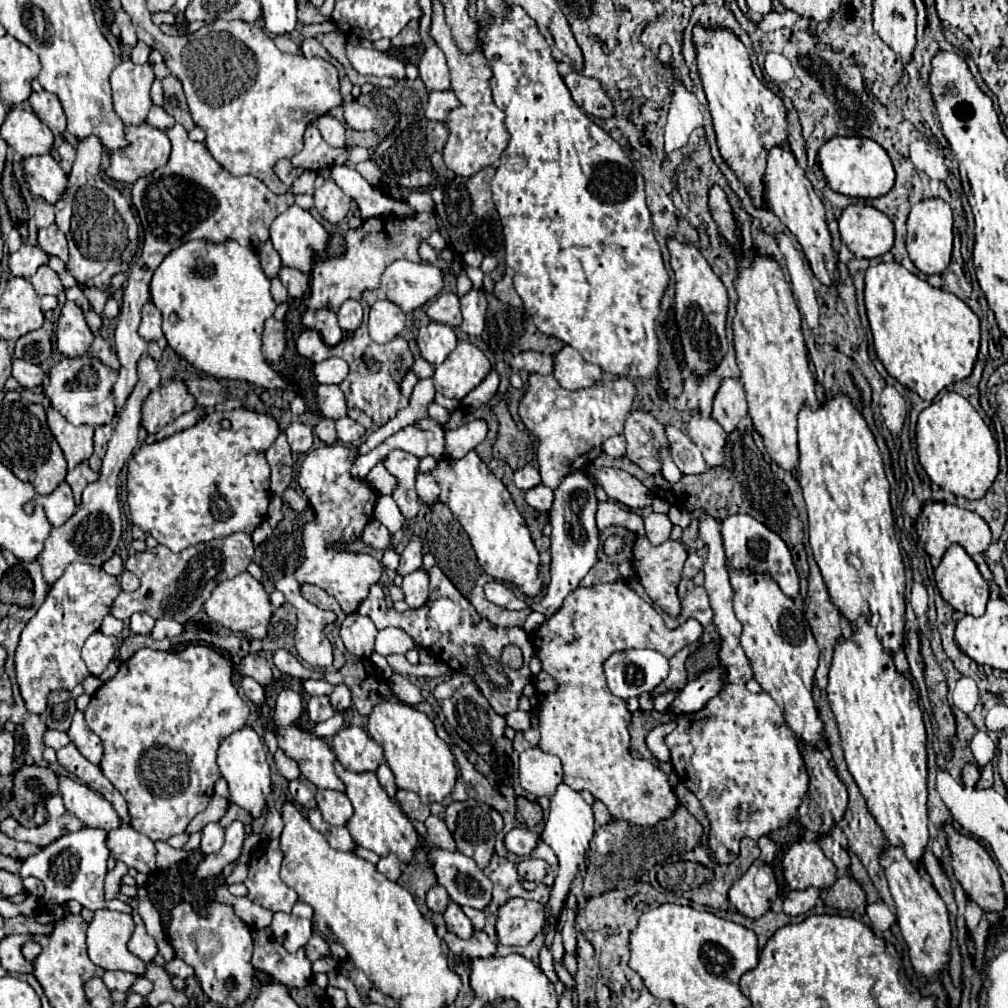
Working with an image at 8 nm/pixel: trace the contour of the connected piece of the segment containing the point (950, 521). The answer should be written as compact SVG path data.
M942 501L924 503L922 513L916 519L916 533L918 533L918 539L922 543L922 549L930 557L936 557L936 559L942 559L942 555L946 553L946 549L952 543L958 543L960 547L964 547L964 551L970 557L976 553L984 553L990 545L990 529L976 513L970 513L966 509L960 509L956 505L942 503Z

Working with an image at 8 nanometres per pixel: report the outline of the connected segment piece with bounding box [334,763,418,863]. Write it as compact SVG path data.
M340 763L334 765L338 777L342 779L342 783L346 785L346 795L352 801L354 807L354 815L350 817L350 821L346 823L352 839L356 841L356 845L366 847L374 853L378 853L380 857L386 857L388 853L398 855L398 859L402 863L408 863L414 855L414 849L418 847L418 833L412 827L410 819L402 813L402 809L386 795L386 791L382 789L378 775L374 771L370 773L350 773L348 769L342 769Z

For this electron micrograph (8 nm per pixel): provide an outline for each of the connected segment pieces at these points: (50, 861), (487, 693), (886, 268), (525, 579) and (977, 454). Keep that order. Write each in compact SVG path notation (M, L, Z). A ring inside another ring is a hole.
M82 827L76 833L68 833L58 841L42 847L36 855L30 855L22 861L20 877L36 877L44 883L46 893L44 901L50 905L64 905L70 899L78 901L82 907L90 911L98 911L106 907L104 897L104 879L106 879L106 861L110 851L106 849L106 831Z
M432 567L428 575L430 575L430 597L424 607L398 613L396 609L388 607L382 587L376 583L370 587L368 597L360 603L358 613L368 615L378 629L386 627L404 629L408 635L412 635L418 647L422 645L424 649L428 649L428 653L434 653L434 657L438 661L444 661L452 671L462 671L474 677L476 685L480 687L482 695L488 699L492 709L498 715L506 717L508 713L518 709L518 699L522 695L522 689L530 681L528 661L532 657L532 645L528 641L528 635L520 627L498 629L490 621L480 617L472 607L472 603L460 595L460 591L450 583L450 579L440 571L440 567ZM506 645L518 645L522 649L524 665L520 669L510 669L500 661L502 649Z
M892 261L868 267L864 299L876 355L888 375L910 391L932 401L944 387L972 373L980 347L980 319L956 295L928 285Z
M470 451L464 459L442 459L432 473L440 479L440 501L450 507L452 515L468 533L480 567L496 581L502 579L506 583L514 583L526 597L538 597L544 587L538 573L538 549L534 547L530 531L502 481L488 471L474 451Z
M948 391L918 417L916 425L918 459L932 483L964 499L982 499L998 477L998 445L976 413L976 409L958 393Z

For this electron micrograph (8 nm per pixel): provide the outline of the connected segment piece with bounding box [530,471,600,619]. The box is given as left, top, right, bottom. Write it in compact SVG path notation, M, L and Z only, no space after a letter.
M578 471L578 473L566 475L554 495L556 495L556 499L550 509L550 523L552 523L550 585L546 589L546 595L530 605L532 611L546 615L546 619L552 617L562 607L564 597L580 585L580 581L586 577L586 573L592 569L592 565L598 561L596 551L598 551L598 535L600 535L596 521L594 521L598 501L596 501L594 487L588 481L586 473Z

